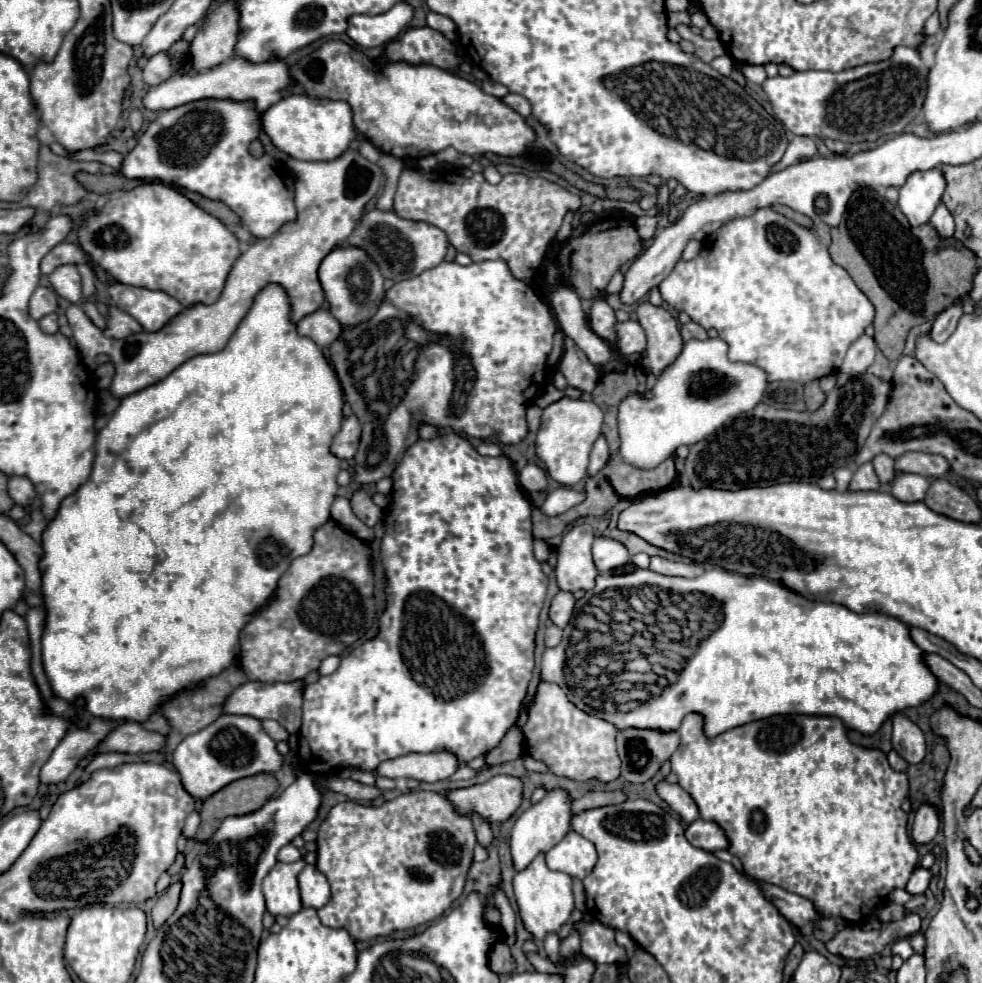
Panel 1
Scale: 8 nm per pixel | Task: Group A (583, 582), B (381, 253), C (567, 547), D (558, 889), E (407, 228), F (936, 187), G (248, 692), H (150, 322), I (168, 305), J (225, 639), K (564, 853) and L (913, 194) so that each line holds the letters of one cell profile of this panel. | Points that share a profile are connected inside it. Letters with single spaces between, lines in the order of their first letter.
A C
B E
D
F L
G
H I
J
K

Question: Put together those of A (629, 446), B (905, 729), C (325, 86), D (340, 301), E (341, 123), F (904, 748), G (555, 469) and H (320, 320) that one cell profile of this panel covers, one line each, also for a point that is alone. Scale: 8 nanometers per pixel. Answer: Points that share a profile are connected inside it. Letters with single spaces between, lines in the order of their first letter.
A
B F
C
D
E
G
H

